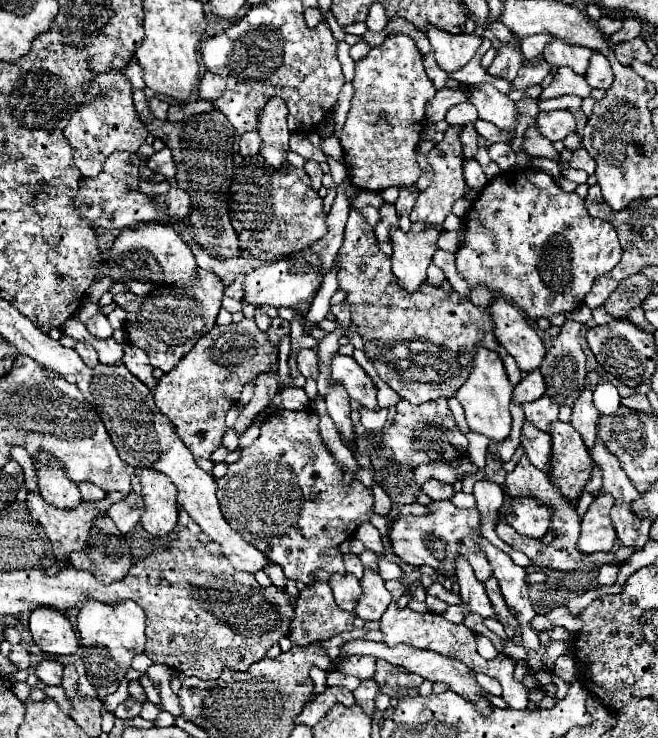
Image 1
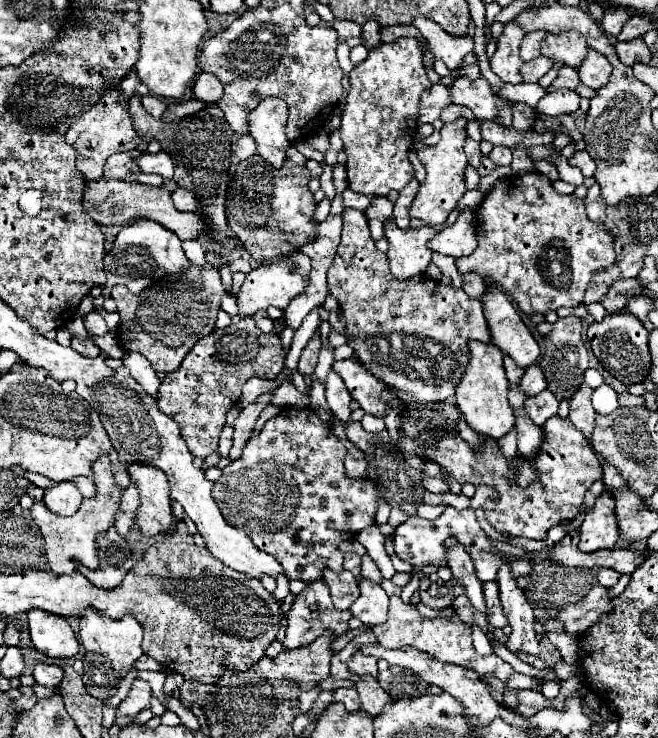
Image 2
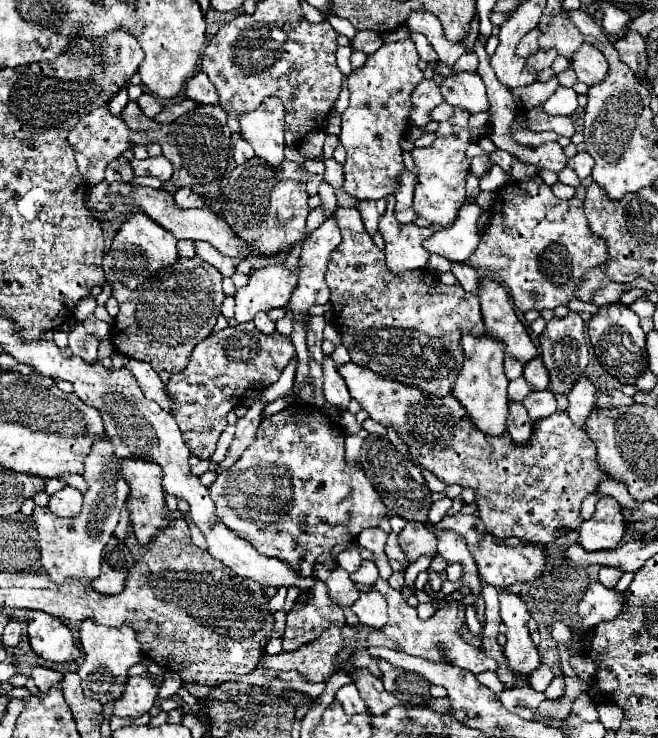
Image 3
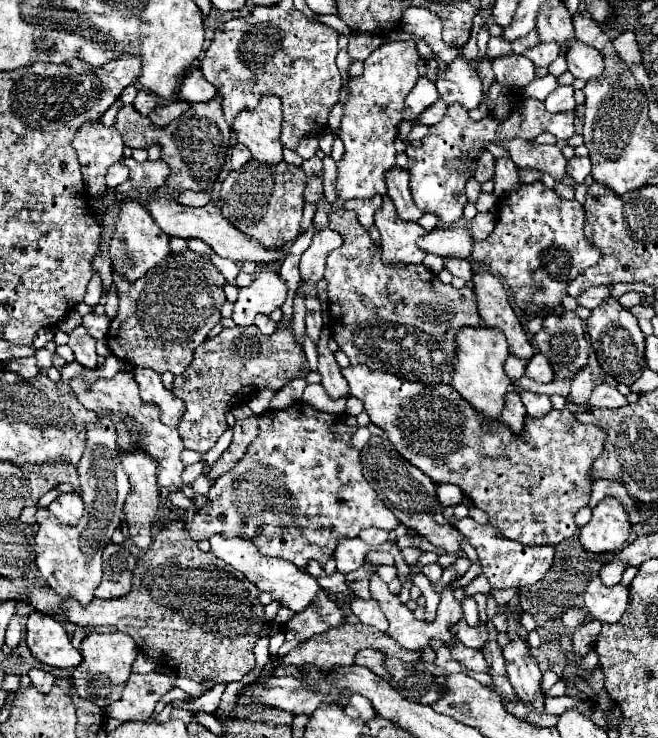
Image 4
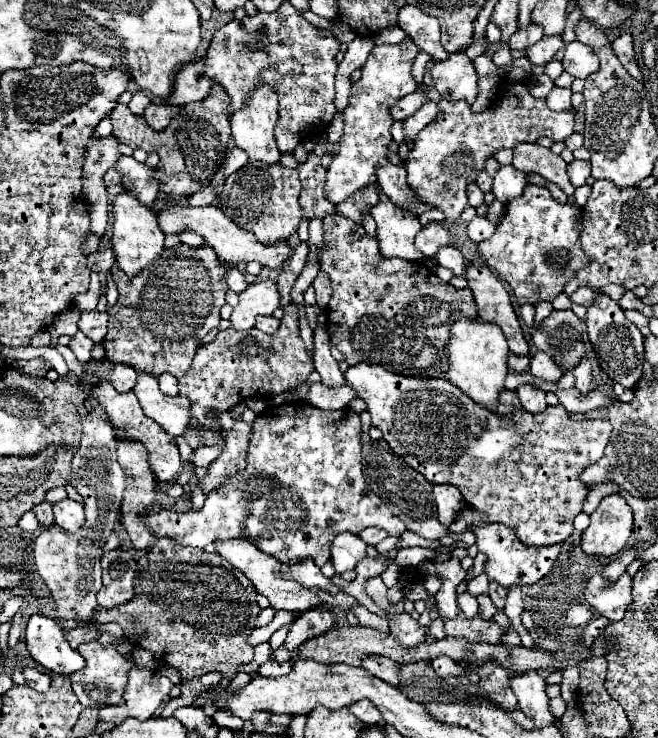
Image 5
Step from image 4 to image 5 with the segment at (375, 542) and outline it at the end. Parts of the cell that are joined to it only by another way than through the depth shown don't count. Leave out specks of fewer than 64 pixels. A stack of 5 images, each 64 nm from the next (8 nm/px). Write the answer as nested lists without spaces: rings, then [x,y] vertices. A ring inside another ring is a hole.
[[[366,528],[360,532],[360,538],[366,542],[366,544],[378,544],[382,542],[384,538],[388,538],[388,534],[382,530],[382,528]]]

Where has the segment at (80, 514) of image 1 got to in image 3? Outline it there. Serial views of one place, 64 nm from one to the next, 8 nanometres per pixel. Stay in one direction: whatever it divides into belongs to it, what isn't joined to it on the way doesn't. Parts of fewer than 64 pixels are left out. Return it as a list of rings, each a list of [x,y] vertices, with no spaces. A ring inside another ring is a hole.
[[[96,440],[84,464],[84,478],[90,478],[90,490],[84,498],[82,512],[76,518],[52,516],[52,512],[42,506],[36,506],[32,512],[32,520],[40,536],[40,560],[46,574],[56,584],[64,584],[66,578],[78,578],[80,582],[90,584],[100,574],[100,552],[110,540],[118,524],[120,508],[128,496],[128,484],[122,478],[120,462],[114,456],[110,440]]]

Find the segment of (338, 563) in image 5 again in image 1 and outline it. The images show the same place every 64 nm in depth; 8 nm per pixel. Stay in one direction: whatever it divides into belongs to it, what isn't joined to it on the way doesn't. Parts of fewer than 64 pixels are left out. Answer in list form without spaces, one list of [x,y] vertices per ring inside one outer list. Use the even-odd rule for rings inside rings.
[[[344,554],[344,566],[346,566],[346,572],[354,574],[358,580],[360,580],[360,576],[364,574],[364,566],[362,566],[360,558],[354,556],[354,554]]]

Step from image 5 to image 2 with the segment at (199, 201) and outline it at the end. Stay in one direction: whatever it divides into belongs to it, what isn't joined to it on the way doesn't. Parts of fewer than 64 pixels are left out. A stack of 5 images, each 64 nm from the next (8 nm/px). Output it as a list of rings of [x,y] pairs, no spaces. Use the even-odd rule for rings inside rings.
[[[176,188],[172,192],[172,202],[174,202],[174,206],[180,212],[194,212],[194,210],[198,210],[198,202],[196,202],[194,194],[188,192],[188,190],[184,190],[184,188]]]

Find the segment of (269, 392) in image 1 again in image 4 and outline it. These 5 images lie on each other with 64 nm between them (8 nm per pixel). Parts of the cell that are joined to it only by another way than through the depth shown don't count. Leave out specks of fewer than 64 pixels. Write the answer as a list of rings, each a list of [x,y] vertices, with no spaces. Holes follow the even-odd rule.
[[[252,414],[252,416],[244,418],[244,420],[236,420],[236,424],[234,424],[234,438],[230,442],[230,448],[218,458],[218,462],[208,472],[210,480],[216,480],[218,476],[226,474],[230,468],[234,468],[234,464],[244,456],[246,448],[256,438],[256,432],[258,432],[258,416],[256,414]]]

